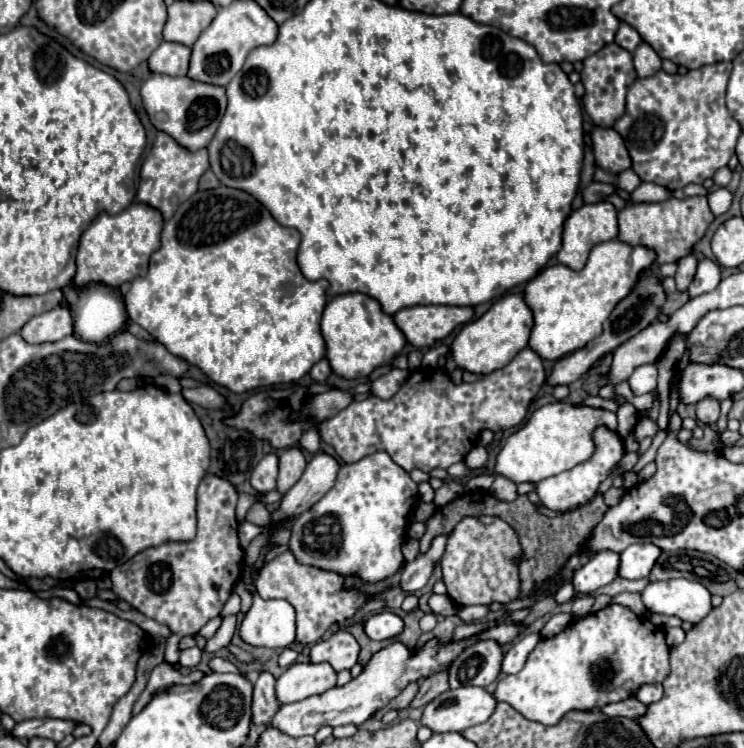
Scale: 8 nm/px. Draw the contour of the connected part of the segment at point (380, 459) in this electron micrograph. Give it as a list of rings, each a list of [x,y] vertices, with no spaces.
[[[374,452],[354,464],[342,464],[330,492],[322,500],[318,500],[310,510],[296,516],[288,550],[296,556],[296,562],[300,564],[330,570],[344,578],[354,576],[364,584],[378,584],[394,576],[404,566],[402,542],[406,538],[410,510],[416,502],[418,484],[386,452]]]

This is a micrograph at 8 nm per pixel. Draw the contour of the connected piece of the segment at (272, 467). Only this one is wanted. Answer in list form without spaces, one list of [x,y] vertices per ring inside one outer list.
[[[270,452],[254,468],[250,484],[260,494],[264,494],[264,492],[270,492],[270,490],[276,488],[276,478],[278,478],[278,456],[274,452]]]

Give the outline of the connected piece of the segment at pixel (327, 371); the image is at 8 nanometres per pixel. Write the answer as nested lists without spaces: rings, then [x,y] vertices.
[[[322,358],[320,362],[316,362],[316,364],[312,366],[312,370],[310,370],[310,376],[312,376],[312,380],[316,380],[316,382],[324,382],[330,374],[332,374],[332,368],[330,368],[330,362],[328,362],[326,358]]]

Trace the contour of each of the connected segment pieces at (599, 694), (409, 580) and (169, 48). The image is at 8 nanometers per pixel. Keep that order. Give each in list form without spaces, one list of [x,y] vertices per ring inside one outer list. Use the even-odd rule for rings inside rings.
[[[610,604],[594,614],[570,622],[560,634],[552,638],[542,638],[540,644],[530,652],[526,666],[514,674],[504,676],[494,692],[498,702],[508,702],[524,718],[536,720],[546,726],[554,726],[570,710],[590,712],[620,700],[634,698],[634,694],[644,684],[660,684],[670,672],[670,648],[664,638],[664,630],[654,626],[648,618],[636,616],[630,608],[622,604]]]
[[[436,536],[430,550],[426,554],[420,554],[414,562],[406,564],[402,570],[402,578],[400,578],[400,588],[404,592],[416,592],[420,588],[424,588],[424,584],[428,582],[430,574],[432,574],[432,566],[442,558],[444,548],[446,548],[446,540],[448,536]]]
[[[162,42],[156,52],[152,52],[148,66],[152,72],[168,76],[186,76],[190,62],[190,48],[176,42]]]

